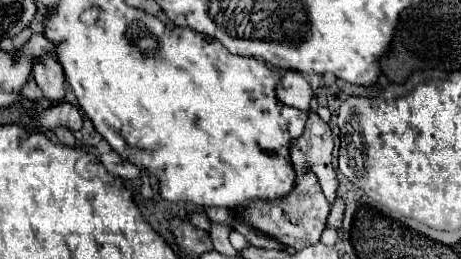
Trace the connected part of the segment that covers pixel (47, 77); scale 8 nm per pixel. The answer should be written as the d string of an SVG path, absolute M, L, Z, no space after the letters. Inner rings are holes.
M45 54L33 62L33 80L43 90L49 100L63 100L65 96L65 76L57 58Z

